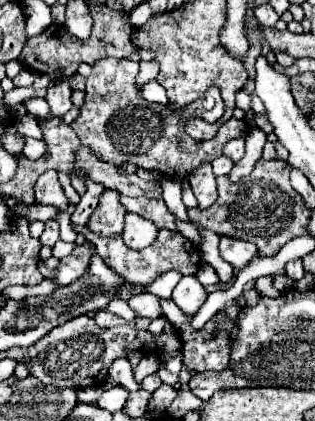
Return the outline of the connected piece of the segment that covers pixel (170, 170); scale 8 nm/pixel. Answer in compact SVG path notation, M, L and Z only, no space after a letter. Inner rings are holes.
M106 57L94 63L94 71L86 79L86 99L78 119L72 123L72 129L80 137L80 143L88 145L94 151L94 155L98 155L98 159L110 161L116 167L128 161L136 163L142 169L182 179L188 177L192 169L200 167L202 163L210 163L212 159L220 157L224 143L248 135L248 123L244 119L240 121L232 117L220 127L218 135L212 141L194 141L184 137L178 145L178 137L164 137L164 105L150 103L138 97L138 91L134 87L134 69L138 69L138 63L134 61ZM146 115L150 115L148 123Z

